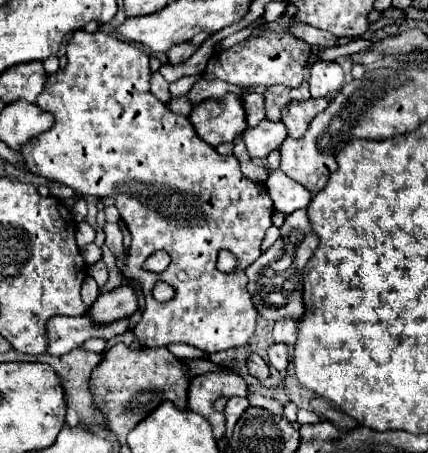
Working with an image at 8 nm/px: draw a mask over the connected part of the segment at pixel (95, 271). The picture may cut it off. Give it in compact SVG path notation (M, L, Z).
M98 261L98 263L94 263L94 265L90 265L90 269L88 269L88 275L96 279L96 283L98 283L98 287L102 287L102 285L106 283L106 279L108 279L108 269L106 269L106 265L104 265L104 261Z

